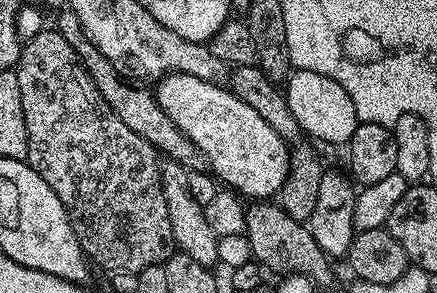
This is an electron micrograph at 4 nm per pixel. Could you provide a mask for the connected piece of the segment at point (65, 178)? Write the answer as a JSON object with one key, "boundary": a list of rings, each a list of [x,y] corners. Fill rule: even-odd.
{"boundary":[[[50,27],[43,28],[42,32],[29,38],[22,46],[22,54],[18,56],[16,72],[20,79],[20,98],[23,103],[24,122],[27,124],[28,151],[25,160],[34,168],[36,175],[40,175],[40,179],[44,179],[44,183],[48,183],[48,187],[52,187],[52,191],[56,191],[56,199],[60,199],[60,203],[64,203],[66,214],[72,223],[72,231],[76,231],[76,239],[80,243],[80,247],[97,268],[99,265],[100,268],[107,269],[106,273],[110,275],[118,272],[138,274],[140,271],[144,271],[144,267],[165,265],[166,260],[176,251],[176,246],[172,235],[172,223],[168,223],[168,203],[164,199],[164,191],[162,190],[160,154],[148,142],[140,139],[140,135],[136,135],[136,131],[132,131],[132,127],[126,126],[120,119],[120,115],[116,115],[116,111],[112,111],[112,107],[108,107],[108,103],[104,103],[104,95],[100,95],[96,83],[92,83],[92,79],[86,68],[82,66],[79,57],[71,56],[69,58],[70,65],[66,61],[61,61],[61,57],[65,53],[70,55],[73,52],[72,43],[56,39],[55,30]],[[129,245],[134,249],[143,245],[146,250],[143,251],[142,257],[126,257],[125,249]]]}

